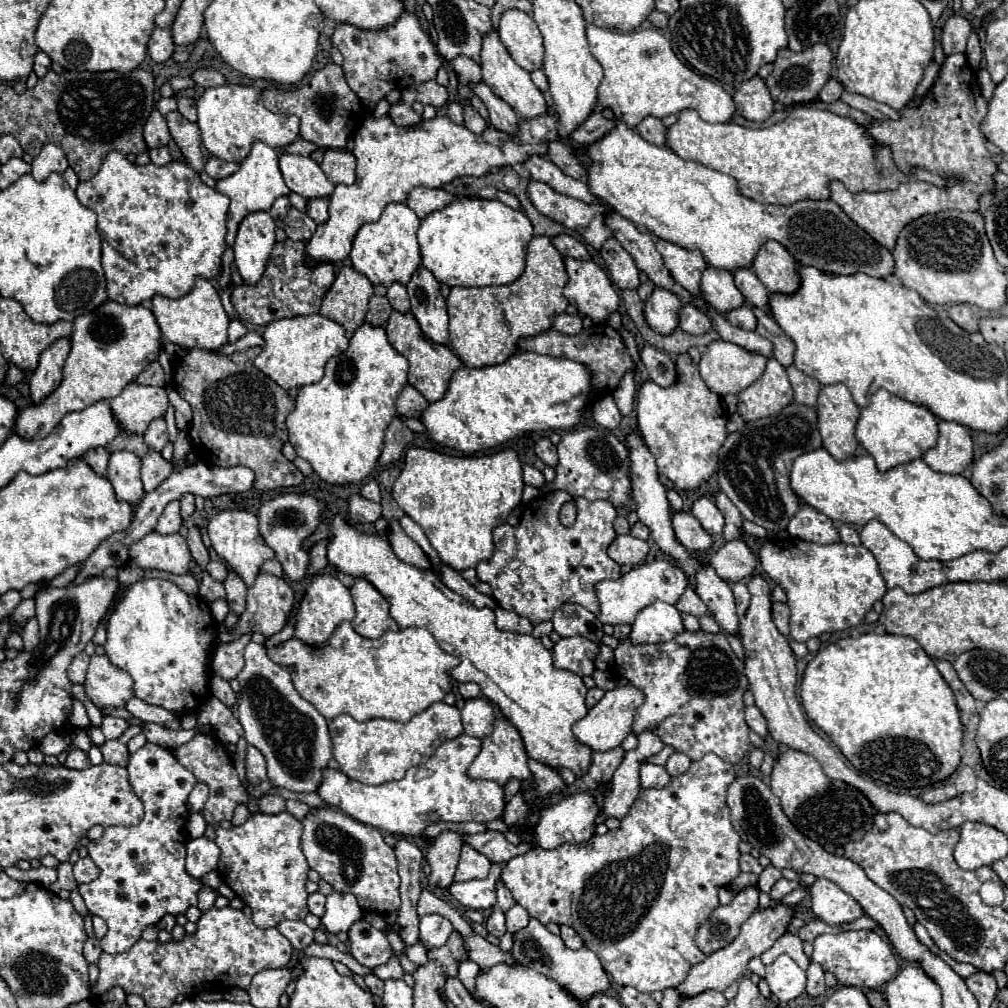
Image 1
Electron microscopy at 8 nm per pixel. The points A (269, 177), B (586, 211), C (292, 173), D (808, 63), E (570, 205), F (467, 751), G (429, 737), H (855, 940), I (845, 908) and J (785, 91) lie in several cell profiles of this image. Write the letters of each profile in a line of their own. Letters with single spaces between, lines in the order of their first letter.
A
B E
C
D J
F
G
H
I

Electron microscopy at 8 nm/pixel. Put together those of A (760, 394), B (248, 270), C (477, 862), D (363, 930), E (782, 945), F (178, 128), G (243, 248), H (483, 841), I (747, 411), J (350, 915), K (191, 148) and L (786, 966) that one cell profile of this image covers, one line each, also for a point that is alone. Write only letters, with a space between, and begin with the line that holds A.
A I
B G
C
D
E
F K
H
J
L

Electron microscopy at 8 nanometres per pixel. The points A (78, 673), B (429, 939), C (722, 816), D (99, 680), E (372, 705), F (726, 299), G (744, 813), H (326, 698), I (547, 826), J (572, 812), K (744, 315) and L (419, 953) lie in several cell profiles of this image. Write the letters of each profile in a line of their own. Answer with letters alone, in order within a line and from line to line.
A
B
C
D
E H
F
G
I J
K
L

